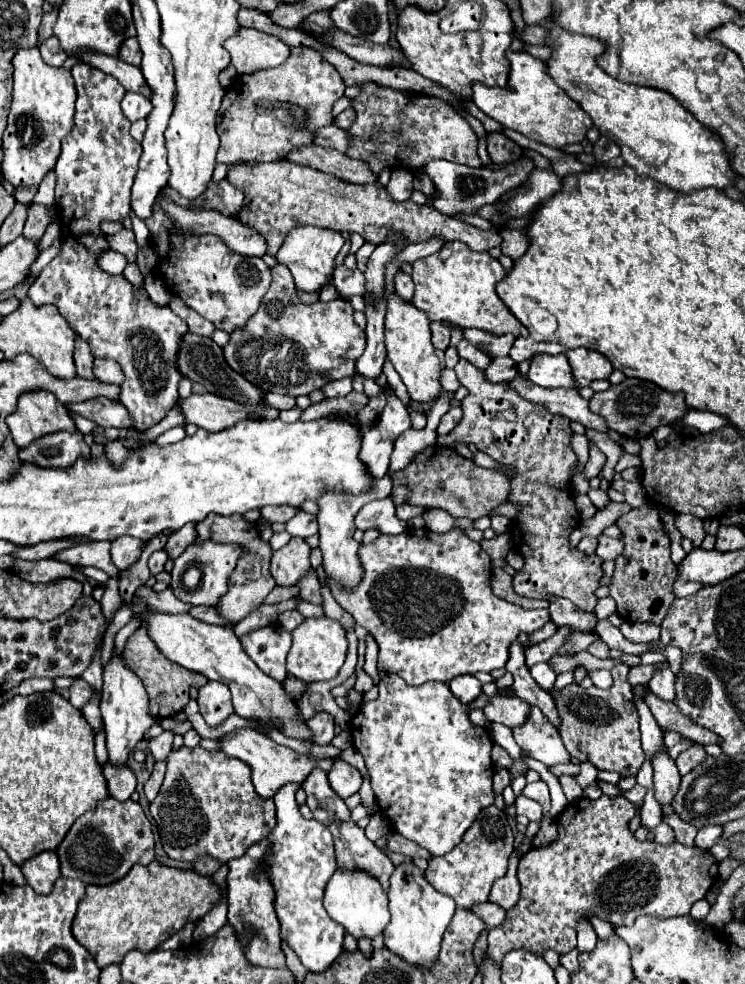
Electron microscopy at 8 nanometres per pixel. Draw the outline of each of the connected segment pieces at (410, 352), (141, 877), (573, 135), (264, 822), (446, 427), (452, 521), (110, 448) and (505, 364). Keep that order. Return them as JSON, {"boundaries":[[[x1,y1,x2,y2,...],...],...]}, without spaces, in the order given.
{"boundaries":[[[397,294,389,296,387,316,385,316,385,350,387,360,391,360,393,368,401,376,403,384,407,386,409,398,413,402,425,404,435,400,441,394,441,362,435,356,435,348,431,344,431,330,429,318,417,310,413,304,403,302]],[[151,862,147,866,135,864,123,880,109,884,109,886,87,886,87,892,83,900,79,900,79,908,75,912,73,920,73,936,79,944,95,956,95,962,99,968,105,968,109,964,119,964,123,956,129,950,141,950,141,952,151,952,155,950,161,942,165,942,169,936,173,936,177,930,181,930,187,922,197,922,201,920,213,904,219,900,219,888,211,878,197,876,193,870,177,870,177,868,167,868,161,866,159,862]],[[507,52,509,60,509,76,507,88,489,88,485,84,473,84,473,102,475,106,501,122,505,128,515,130,531,140,541,144,561,148,565,144,577,144,585,138,591,128,591,118,583,108,571,100,547,74,545,62,529,56,527,52]],[[183,746,169,754,161,790,149,804,149,812,157,822,165,854,183,862,209,854,225,864,263,840,277,822,273,800,261,800,251,784,251,768,237,758,207,752,201,746]],[[451,408,447,414,443,414,441,422,439,422,439,428,437,428,437,434,443,436,443,434,449,434,457,422,461,420,461,408]],[[431,509,424,513,426,528,435,533,445,533,453,528,466,530,473,528,474,521,469,518,453,518,448,512,441,509]],[[111,442,111,444,107,444,105,446,105,454,107,454,107,458,111,460,111,462,121,462,123,460,123,456,129,452,131,448,125,448,121,442]],[[509,356,493,359,485,369,486,378,493,383,510,382,516,377,517,373,517,364]]]}

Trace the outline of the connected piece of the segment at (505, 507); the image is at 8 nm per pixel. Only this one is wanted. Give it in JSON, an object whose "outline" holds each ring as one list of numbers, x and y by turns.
{"outline":[[505,502,505,504,499,504,489,516,497,516,497,514,501,514,501,516,507,516,509,520,515,520,515,516,517,516,517,512,519,512,519,508,515,506,515,504,509,504,509,502]]}

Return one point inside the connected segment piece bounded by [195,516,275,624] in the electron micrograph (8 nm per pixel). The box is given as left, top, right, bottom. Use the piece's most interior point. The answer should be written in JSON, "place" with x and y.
{"place":[250,582]}

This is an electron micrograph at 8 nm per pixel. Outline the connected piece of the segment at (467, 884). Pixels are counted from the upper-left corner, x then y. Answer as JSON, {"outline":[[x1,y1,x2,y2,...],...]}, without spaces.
{"outline":[[487,806,479,812,475,824,465,832,461,844,447,856,431,858,425,870,425,878,439,890,455,900,459,908,469,910,469,906,487,902,491,886,497,878,505,876,507,860,513,852,513,832,507,814,497,806]]}

